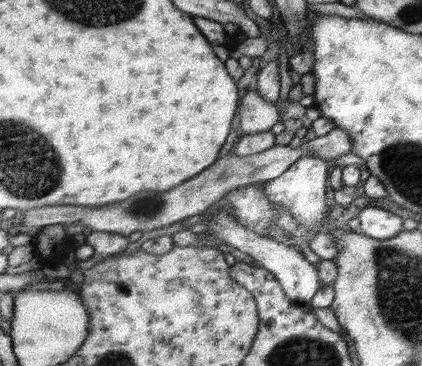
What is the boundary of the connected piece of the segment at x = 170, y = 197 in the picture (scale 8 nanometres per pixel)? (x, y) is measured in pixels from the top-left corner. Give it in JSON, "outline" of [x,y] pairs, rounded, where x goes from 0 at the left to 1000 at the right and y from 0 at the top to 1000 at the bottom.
{"outline":[[[794,347],[773,369],[727,374],[727,388],[709,404],[652,393],[618,418],[576,429],[545,415],[509,440],[505,451],[495,451],[472,478],[462,478],[462,484],[443,489],[438,500],[429,500],[400,522],[386,522],[386,527],[344,522],[344,527],[325,527],[287,555],[268,555],[268,560],[249,560],[249,566],[227,571],[180,560],[121,560],[64,571],[55,577],[52,612],[64,620],[111,620],[135,612],[171,617],[192,609],[199,620],[213,620],[220,634],[237,631],[301,645],[315,631],[358,631],[377,626],[377,620],[410,615],[410,609],[438,601],[455,587],[481,585],[481,577],[495,571],[500,560],[509,560],[528,533],[538,533],[543,522],[552,522],[562,511],[581,511],[590,500],[614,500],[614,495],[626,497],[661,484],[718,423],[746,423],[782,443],[794,429],[832,418],[832,399],[836,391],[832,391],[822,358],[813,358],[808,347]]]}

